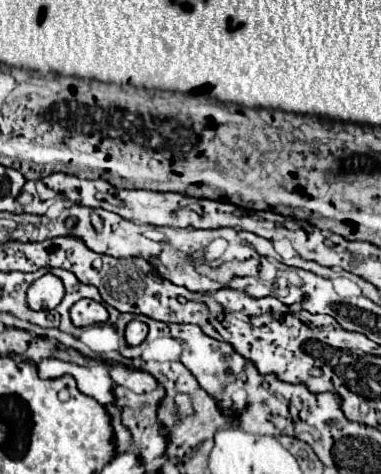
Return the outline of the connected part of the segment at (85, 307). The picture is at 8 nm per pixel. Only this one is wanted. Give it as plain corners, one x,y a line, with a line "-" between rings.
78,300
70,308
70,318
74,326
78,328
92,326
92,324
104,324
108,320
108,310
94,300

